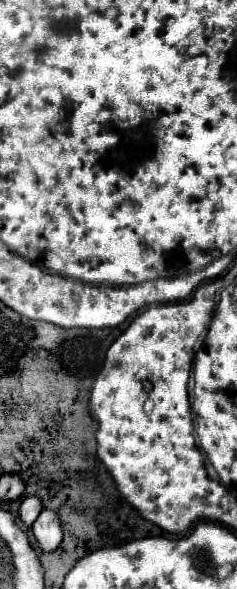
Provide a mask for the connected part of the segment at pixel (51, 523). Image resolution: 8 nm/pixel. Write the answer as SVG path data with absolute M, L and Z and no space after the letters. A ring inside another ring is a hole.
M43 510L31 528L43 552L53 552L61 544L61 524L53 510Z

